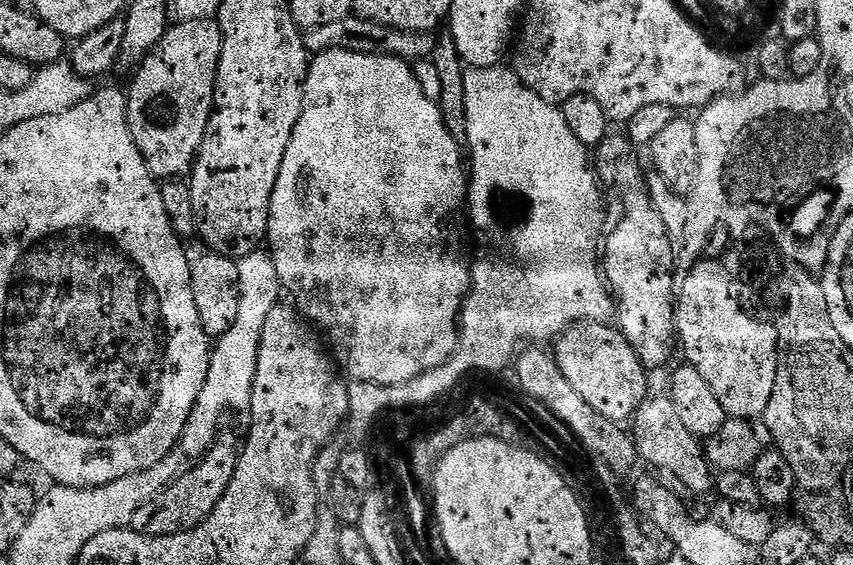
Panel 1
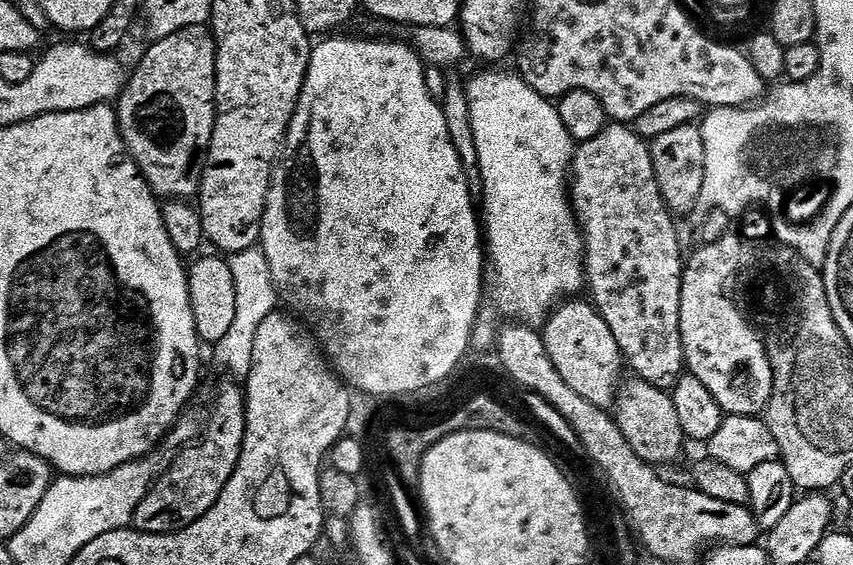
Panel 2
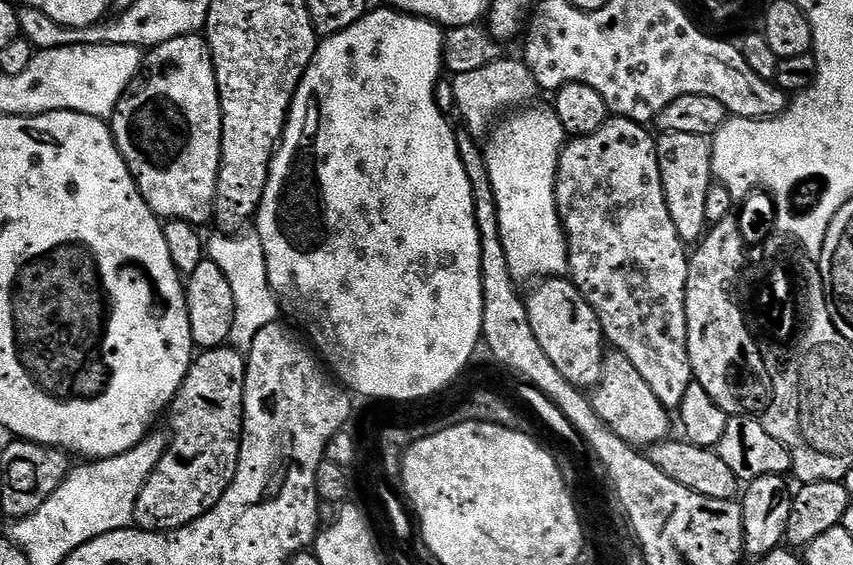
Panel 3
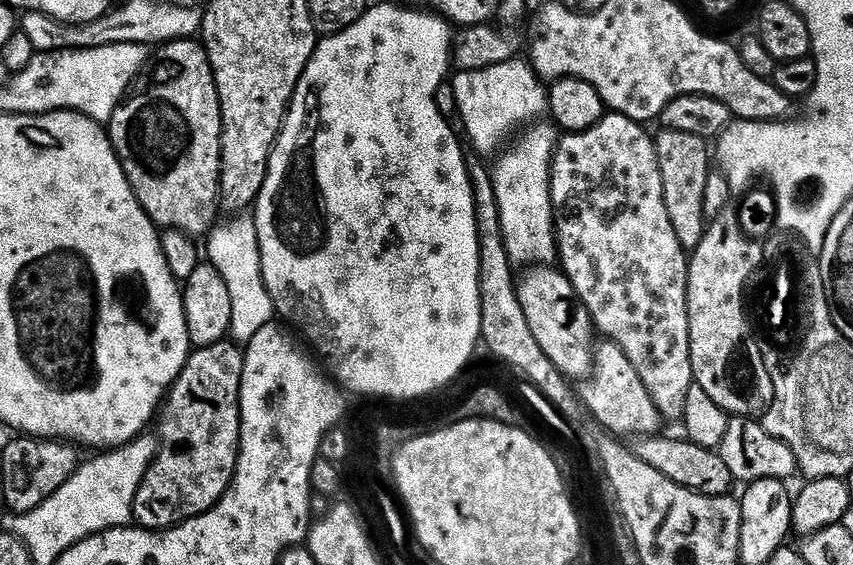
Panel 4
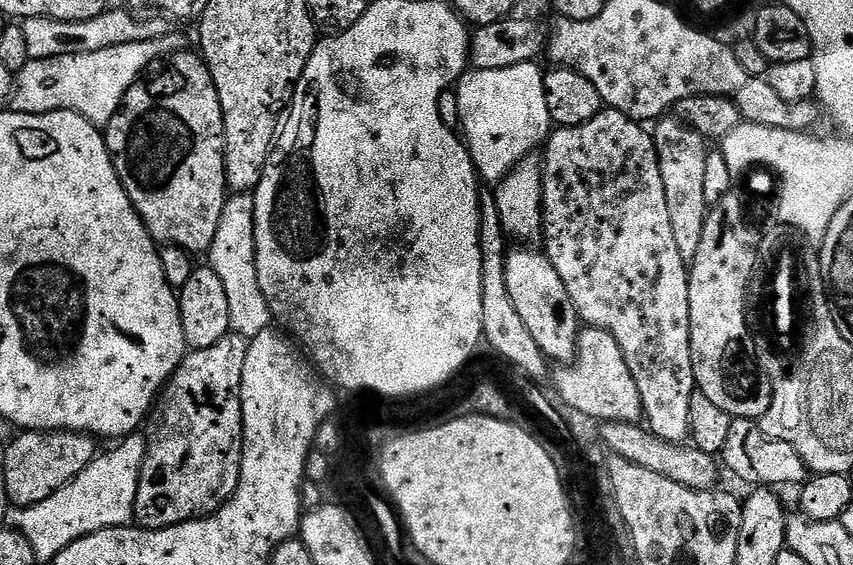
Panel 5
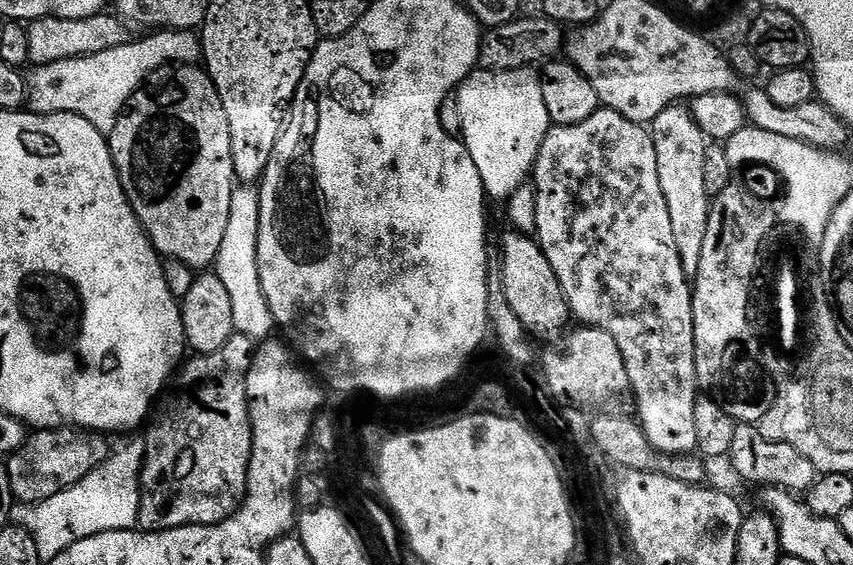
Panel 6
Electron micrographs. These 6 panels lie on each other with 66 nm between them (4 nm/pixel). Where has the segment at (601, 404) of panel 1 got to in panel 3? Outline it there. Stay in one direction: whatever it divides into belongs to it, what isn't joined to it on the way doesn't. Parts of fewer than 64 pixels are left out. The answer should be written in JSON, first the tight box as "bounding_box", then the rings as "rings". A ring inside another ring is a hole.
{"bounding_box":[527,278,606,390],"rings":[[[548,278],[543,281],[532,292],[532,297],[527,297],[528,321],[534,330],[534,338],[546,350],[550,362],[558,366],[560,373],[566,380],[581,390],[588,390],[588,387],[594,388],[599,385],[603,379],[603,361],[606,357],[606,341],[604,331],[600,328],[600,323],[596,320],[596,315],[591,306],[585,302],[584,296],[571,279],[568,278]]]}

